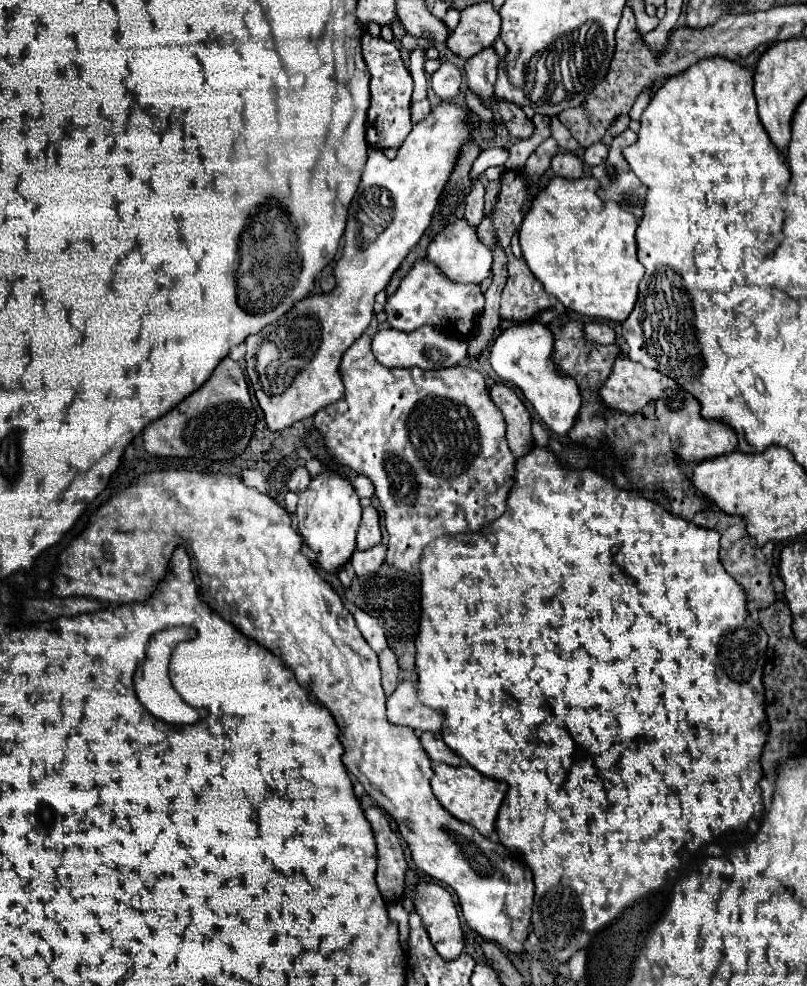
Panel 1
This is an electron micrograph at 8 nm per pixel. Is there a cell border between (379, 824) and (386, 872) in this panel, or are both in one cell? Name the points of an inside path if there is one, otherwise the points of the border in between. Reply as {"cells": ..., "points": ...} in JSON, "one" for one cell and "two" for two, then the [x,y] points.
{"cells":"one","points":[[384,850]]}

